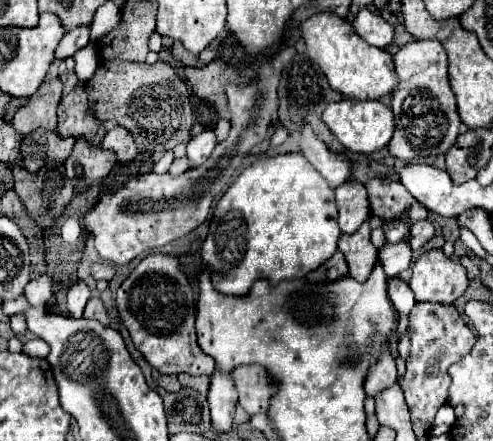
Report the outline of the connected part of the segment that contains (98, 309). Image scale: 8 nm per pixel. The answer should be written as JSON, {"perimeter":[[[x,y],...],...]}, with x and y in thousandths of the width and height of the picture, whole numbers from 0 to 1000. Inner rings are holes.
{"perimeter":[[[183,676],[174,698],[170,698],[170,721],[187,721],[187,726],[199,726],[203,735],[219,739],[219,707],[207,689],[203,676]]]}

